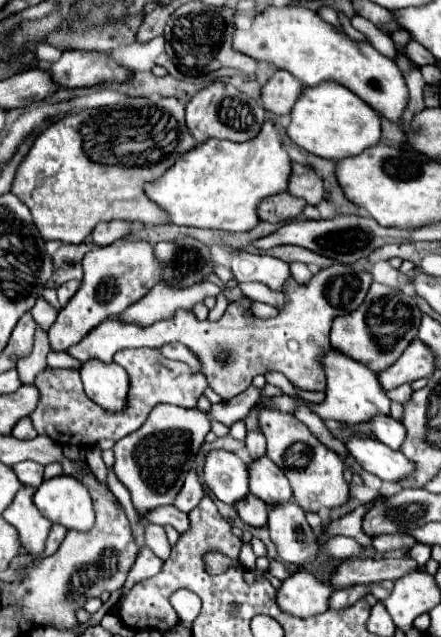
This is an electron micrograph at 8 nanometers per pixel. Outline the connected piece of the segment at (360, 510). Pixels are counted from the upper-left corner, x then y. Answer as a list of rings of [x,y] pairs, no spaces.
[[[365,505],[357,507],[353,513],[347,513],[345,517],[341,517],[339,521],[333,521],[329,527],[327,527],[327,535],[333,537],[333,535],[347,535],[347,537],[353,537],[357,539],[363,547],[371,547],[371,537],[363,533],[361,529],[361,519],[365,515]]]

